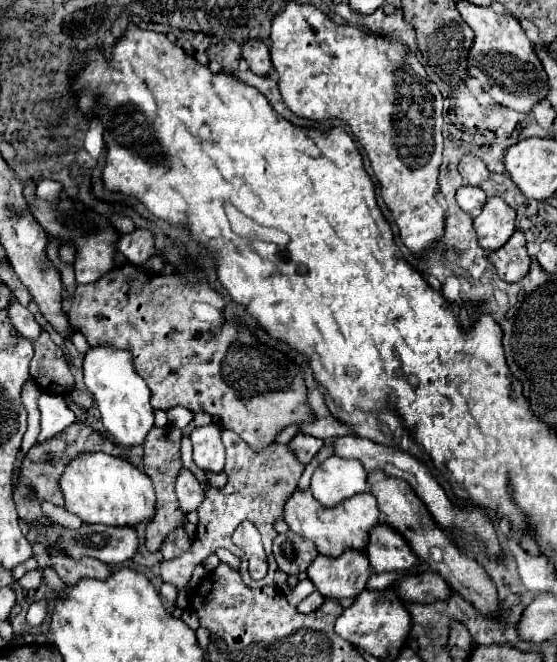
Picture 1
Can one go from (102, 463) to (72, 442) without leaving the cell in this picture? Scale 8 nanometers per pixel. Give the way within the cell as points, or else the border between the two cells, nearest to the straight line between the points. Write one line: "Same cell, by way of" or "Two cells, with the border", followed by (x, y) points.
Two cells, with the border (64, 507), (65, 502), (62, 491), (59, 489), (59, 479), (67, 463), (70, 463), (80, 454), (89, 451), (116, 455), (123, 459), (128, 458)

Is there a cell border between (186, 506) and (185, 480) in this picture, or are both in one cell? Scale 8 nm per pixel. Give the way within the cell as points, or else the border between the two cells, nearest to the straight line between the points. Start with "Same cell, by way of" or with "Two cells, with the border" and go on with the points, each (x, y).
Same cell, by way of (180, 485)

